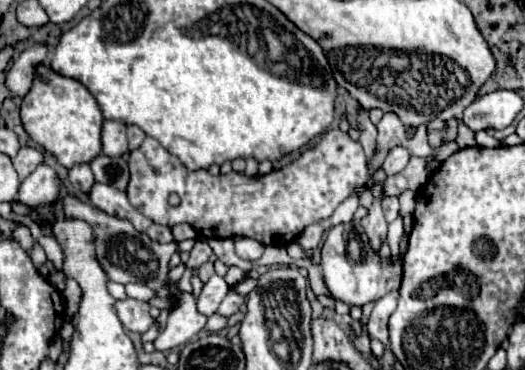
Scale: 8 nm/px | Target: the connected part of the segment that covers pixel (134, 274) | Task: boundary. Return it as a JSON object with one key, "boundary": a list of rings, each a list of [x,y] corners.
{"boundary":[[[65,195],[65,213],[69,217],[77,217],[87,221],[93,231],[95,231],[95,245],[97,245],[97,259],[103,265],[109,281],[115,283],[141,283],[141,285],[149,285],[151,281],[167,281],[169,277],[169,257],[173,255],[173,251],[177,249],[177,243],[167,243],[161,245],[153,239],[149,239],[145,233],[139,233],[129,221],[107,215],[99,209],[95,209],[93,205],[81,203],[79,199]]]}

